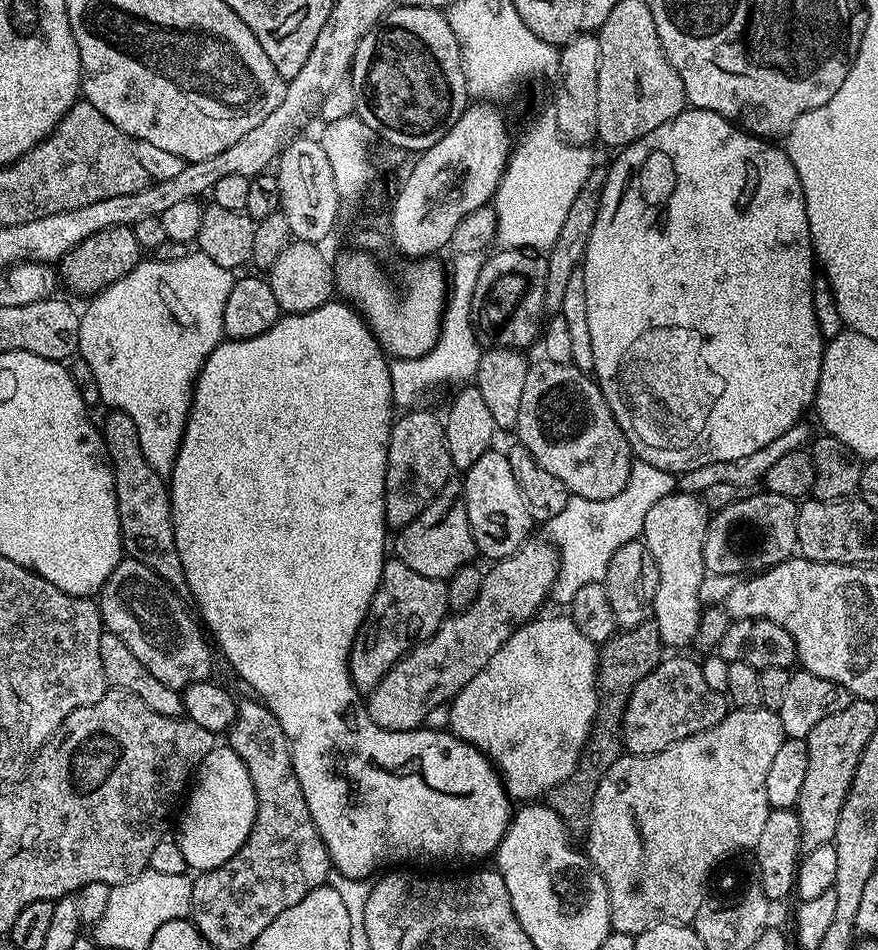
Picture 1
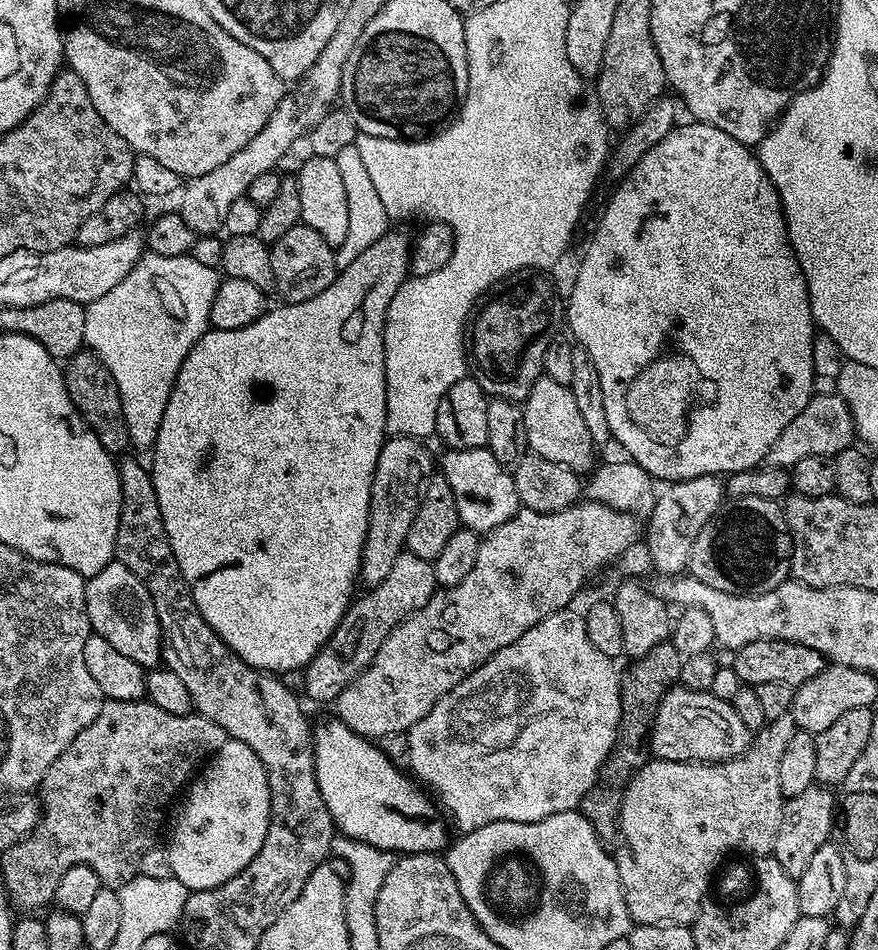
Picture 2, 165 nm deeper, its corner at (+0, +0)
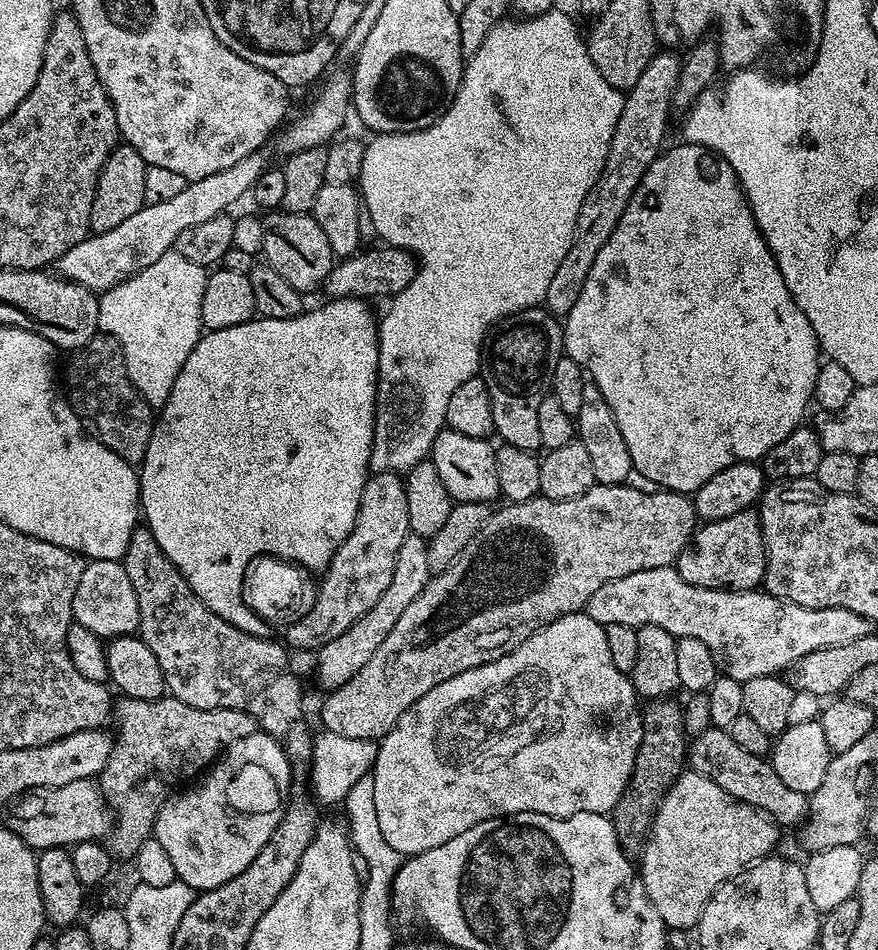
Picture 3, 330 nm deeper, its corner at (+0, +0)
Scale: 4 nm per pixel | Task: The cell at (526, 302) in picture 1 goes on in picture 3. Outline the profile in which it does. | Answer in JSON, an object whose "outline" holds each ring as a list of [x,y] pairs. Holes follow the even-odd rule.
{"outline":[[[547,307],[523,308],[521,312],[510,314],[492,325],[480,349],[479,375],[492,399],[495,435],[500,435],[499,439],[503,443],[525,448],[530,453],[535,453],[541,447],[538,434],[538,406],[542,406],[542,398],[549,391],[552,367],[556,365],[563,352],[564,329],[561,321],[553,316]]]}

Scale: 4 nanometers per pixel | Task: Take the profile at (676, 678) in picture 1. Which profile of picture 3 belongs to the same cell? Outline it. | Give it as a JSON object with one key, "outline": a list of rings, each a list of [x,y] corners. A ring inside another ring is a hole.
{"outline":[[[709,726],[705,732],[691,737],[686,748],[686,764],[691,771],[710,778],[710,782],[718,782],[718,786],[722,786],[722,790],[726,790],[726,794],[735,800],[766,813],[785,829],[795,829],[805,823],[809,797],[798,790],[790,790],[790,786],[786,786],[786,782],[774,774],[771,759],[742,750],[742,746],[738,746],[738,742],[734,742],[725,729]]]}

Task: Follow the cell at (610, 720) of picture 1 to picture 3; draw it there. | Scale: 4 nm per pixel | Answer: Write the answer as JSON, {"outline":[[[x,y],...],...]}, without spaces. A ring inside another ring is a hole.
{"outline":[[[665,698],[662,700],[651,701],[643,709],[642,719],[644,722],[644,733],[642,734],[642,742],[640,749],[636,755],[636,765],[632,771],[630,782],[626,786],[626,790],[622,794],[622,798],[618,798],[616,807],[610,813],[610,819],[614,830],[618,834],[618,842],[622,846],[622,850],[626,853],[629,860],[639,861],[644,845],[648,838],[648,833],[652,830],[652,819],[656,817],[658,806],[662,802],[662,798],[668,792],[668,788],[679,778],[680,773],[686,768],[686,733],[684,731],[684,709],[679,703],[675,704],[675,699]]]}

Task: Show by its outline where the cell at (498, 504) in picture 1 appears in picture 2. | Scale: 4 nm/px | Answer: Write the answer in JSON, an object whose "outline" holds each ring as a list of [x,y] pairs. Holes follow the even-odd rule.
{"outline":[[[487,446],[474,450],[454,448],[443,454],[445,456],[442,475],[446,482],[450,482],[450,490],[454,490],[454,502],[458,506],[463,527],[487,534],[510,522],[510,518],[514,518],[514,514],[520,511],[522,505],[518,490],[514,486],[512,472],[502,462],[498,462],[498,458],[494,458]]]}

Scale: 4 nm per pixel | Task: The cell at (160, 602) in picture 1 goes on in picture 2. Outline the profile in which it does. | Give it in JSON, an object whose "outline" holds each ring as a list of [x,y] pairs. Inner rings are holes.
{"outline":[[[115,562],[105,563],[104,568],[98,570],[98,574],[87,577],[84,593],[86,594],[86,614],[90,618],[90,626],[95,635],[106,638],[106,642],[110,642],[110,646],[114,646],[114,650],[126,654],[126,658],[134,658],[134,662],[138,662],[145,670],[151,670],[161,663],[160,623],[158,614],[154,612],[154,602],[150,598],[150,590],[146,590],[144,583],[134,574],[130,574],[130,570],[126,570],[126,566]]]}

